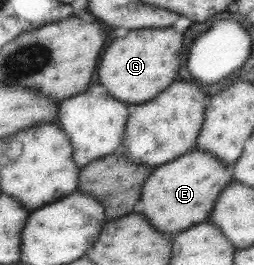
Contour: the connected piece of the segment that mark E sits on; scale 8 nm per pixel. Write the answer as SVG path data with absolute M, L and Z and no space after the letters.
M194 149L184 153L175 161L153 168L153 172L144 182L138 211L158 231L180 233L192 225L209 221L218 195L226 184L234 180L230 173L233 173L232 166L222 163L208 151Z

